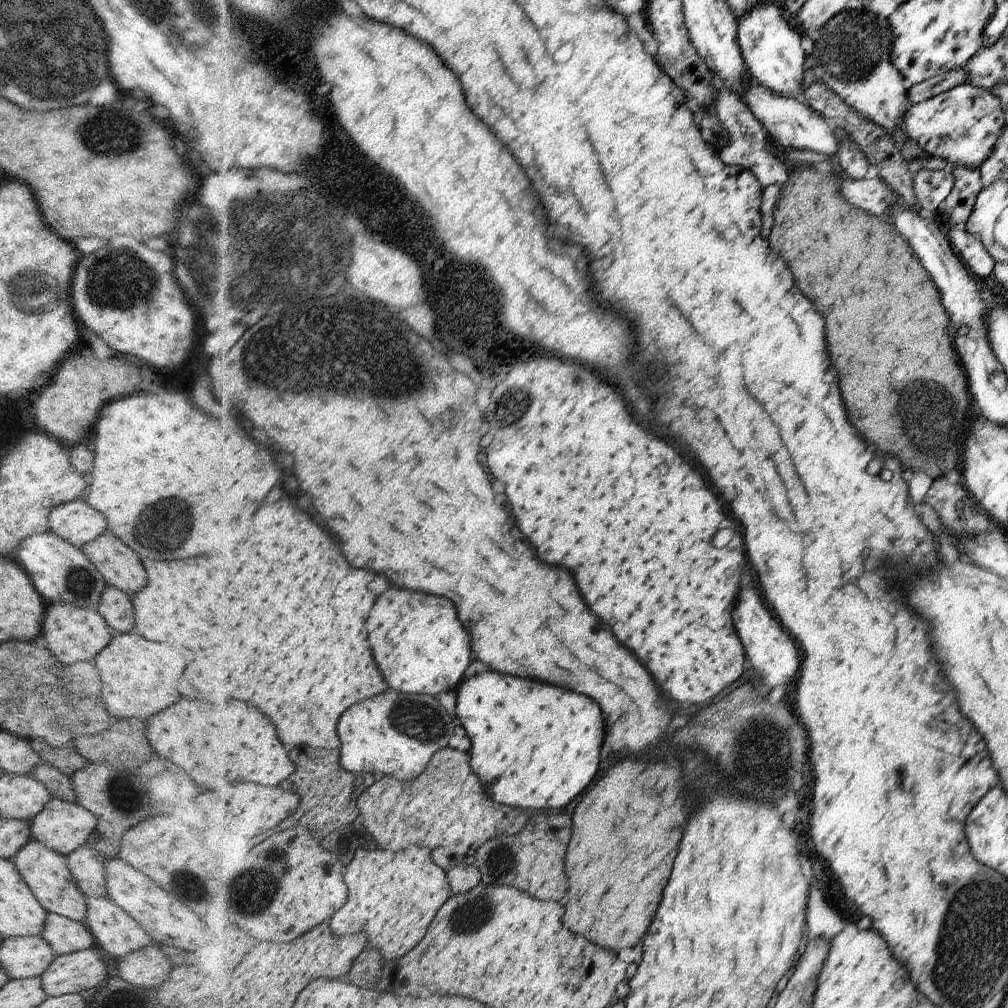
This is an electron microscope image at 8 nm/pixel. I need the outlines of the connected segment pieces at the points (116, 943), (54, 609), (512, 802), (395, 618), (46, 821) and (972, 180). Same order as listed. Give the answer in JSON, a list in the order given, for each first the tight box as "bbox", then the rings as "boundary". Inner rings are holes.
[{"bbox":[84,896,152,959],"boundary":[[[107,896],[87,899],[84,923],[93,934],[99,950],[106,950],[119,959],[152,943],[144,928]]]},{"bbox":[41,603,113,665],"boundary":[[[54,603],[46,608],[41,634],[48,642],[47,649],[65,665],[82,661],[92,663],[113,637],[111,628],[97,610],[70,603]]]},{"bbox":[457,670,604,810],"boundary":[[[488,670],[462,684],[457,716],[464,720],[472,744],[469,754],[473,771],[485,792],[500,804],[526,810],[562,810],[580,796],[598,774],[604,722],[598,704],[588,696]]]},{"bbox":[368,588,472,697],"boundary":[[[390,588],[378,600],[378,608],[374,608],[374,616],[370,618],[368,630],[370,630],[370,640],[372,640],[376,660],[381,671],[388,678],[391,689],[404,693],[432,694],[438,697],[442,692],[456,690],[466,680],[466,670],[472,662],[470,634],[466,632],[458,608],[450,598],[402,590],[402,588]]]},{"bbox":[30,799,98,857],"boundary":[[[50,799],[30,822],[32,840],[67,857],[86,844],[98,826],[98,816],[77,802]]]},{"bbox":[939,165,982,226],"boundary":[[[948,165],[954,176],[954,188],[942,201],[939,212],[946,214],[950,224],[963,226],[972,214],[976,197],[982,192],[979,168]]]}]

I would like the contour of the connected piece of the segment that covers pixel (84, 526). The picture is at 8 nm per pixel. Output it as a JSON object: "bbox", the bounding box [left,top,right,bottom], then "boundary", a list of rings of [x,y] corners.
{"bbox":[48,497,107,549],"boundary":[[[84,497],[55,506],[49,514],[48,524],[56,536],[79,549],[107,532],[106,517],[92,508]]]}

